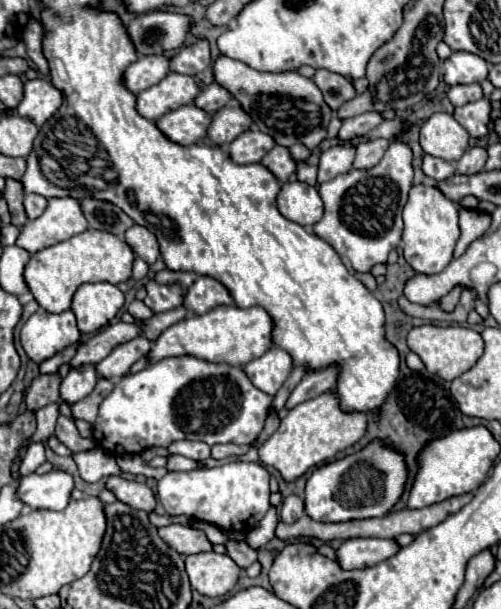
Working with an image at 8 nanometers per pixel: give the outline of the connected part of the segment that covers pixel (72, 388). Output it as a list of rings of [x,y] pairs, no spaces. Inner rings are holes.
[[[94,364],[72,368],[68,372],[68,376],[62,380],[60,398],[64,402],[68,402],[68,404],[74,404],[74,402],[86,398],[94,390],[96,380],[98,380],[98,374],[96,374],[96,366]]]

